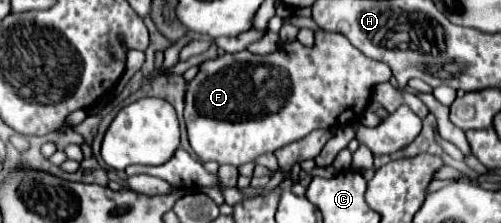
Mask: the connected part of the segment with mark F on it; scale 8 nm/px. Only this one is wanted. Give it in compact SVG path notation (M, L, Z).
M316 31L312 47L304 47L300 41L284 41L268 55L256 55L246 49L238 53L224 53L216 59L206 59L196 77L188 83L184 109L188 139L200 161L216 161L220 165L228 163L238 167L264 153L274 153L276 149L306 137L314 129L330 129L336 123L348 125L354 119L356 103L356 121L362 121L368 101L372 99L372 89L378 83L386 83L390 77L392 73L388 65L362 57L362 53L358 53L346 37L330 31Z

